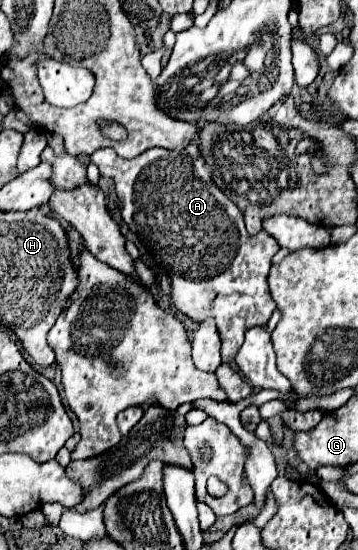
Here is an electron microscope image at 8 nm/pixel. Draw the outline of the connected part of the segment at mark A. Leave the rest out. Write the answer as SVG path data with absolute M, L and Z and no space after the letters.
M100 148L92 154L92 162L98 166L100 176L114 182L122 220L128 224L130 232L140 236L154 262L168 270L172 282L172 304L176 310L198 324L206 318L214 318L222 336L222 360L234 360L238 348L242 346L244 334L254 326L266 326L276 310L268 290L272 256L280 250L274 236L264 230L250 236L246 232L240 208L232 200L226 200L226 194L214 184L204 160L194 160L186 152L152 148L132 160L126 160L120 158L112 148Z

